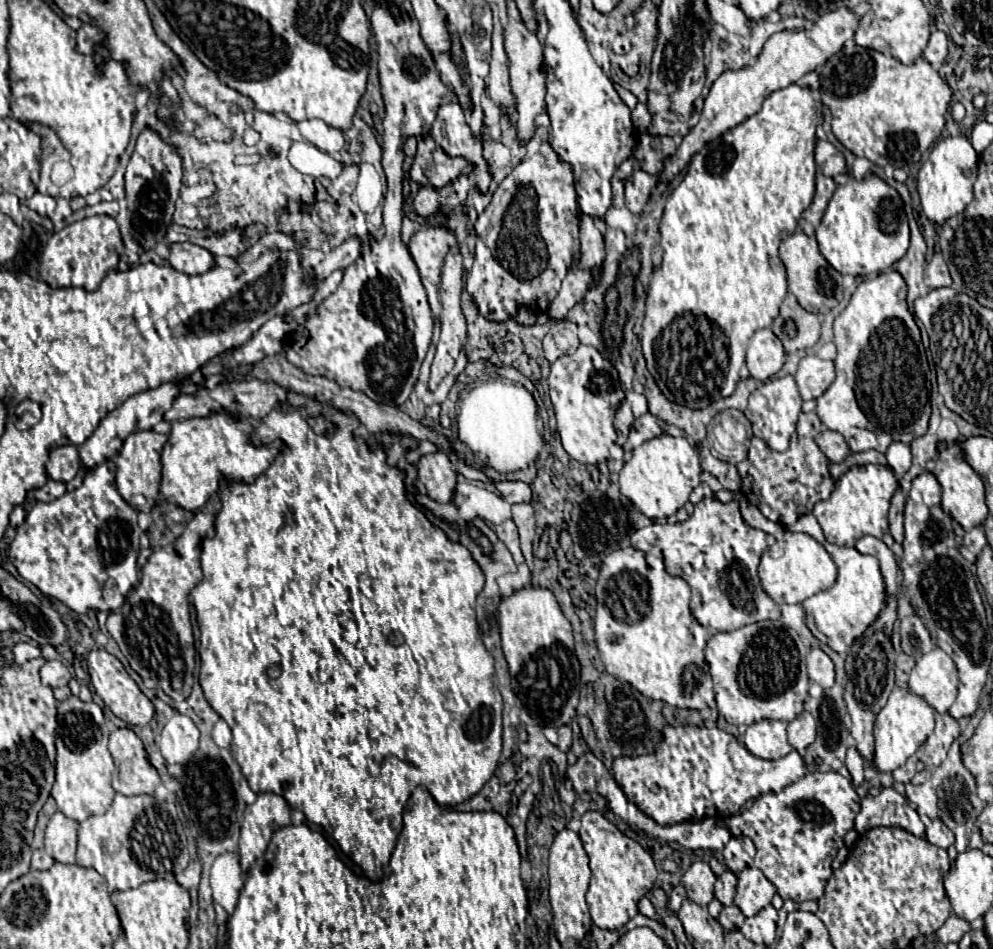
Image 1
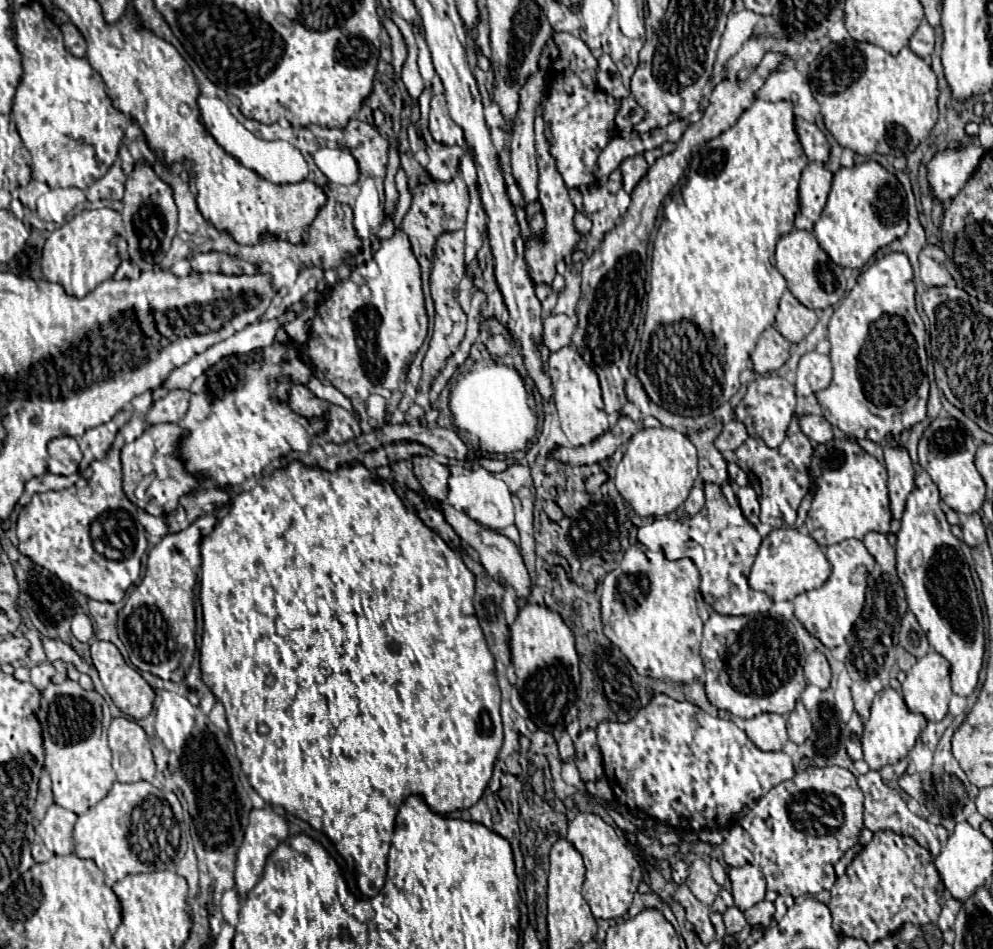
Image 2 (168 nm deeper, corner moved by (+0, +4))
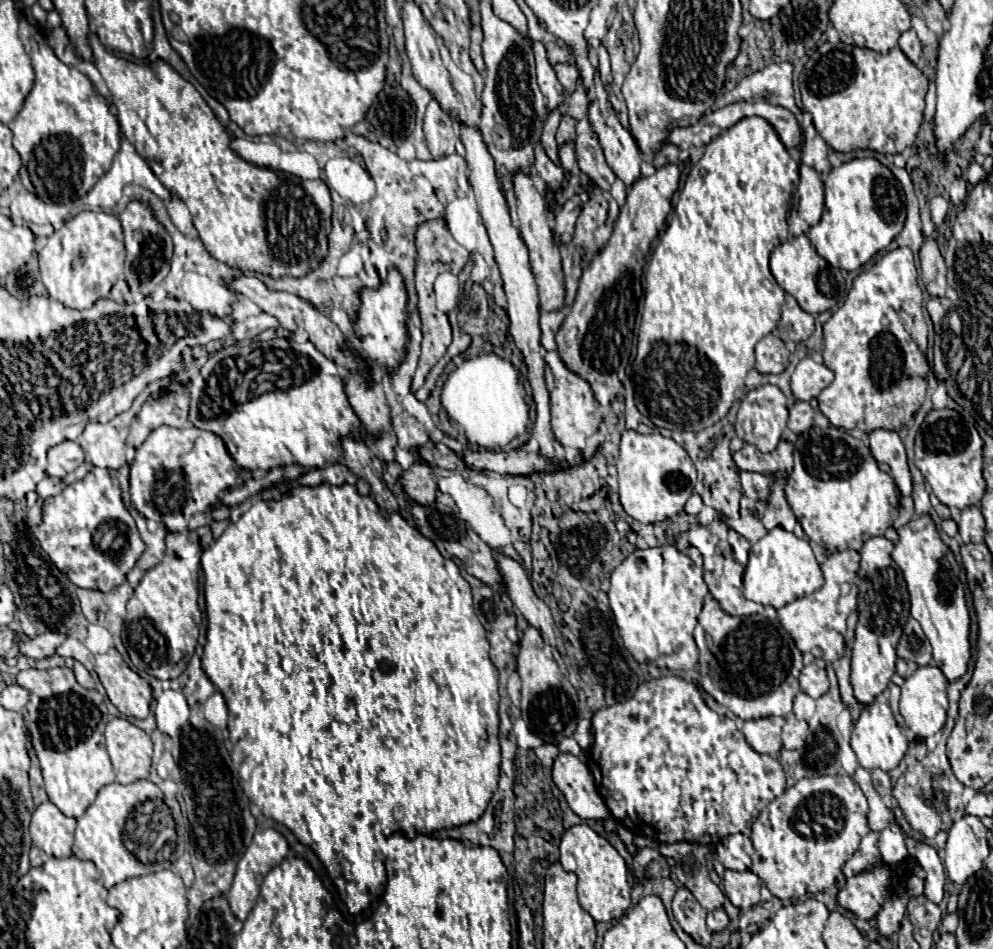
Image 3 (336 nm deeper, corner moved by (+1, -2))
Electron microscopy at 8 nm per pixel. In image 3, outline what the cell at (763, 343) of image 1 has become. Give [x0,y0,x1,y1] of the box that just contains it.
[756,333,788,375]

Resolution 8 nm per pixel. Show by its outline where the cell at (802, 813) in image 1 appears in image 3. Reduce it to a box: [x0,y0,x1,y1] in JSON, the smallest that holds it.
[752,775,868,901]

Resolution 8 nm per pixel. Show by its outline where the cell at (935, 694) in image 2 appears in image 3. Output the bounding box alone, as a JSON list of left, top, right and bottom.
[900,665,948,739]

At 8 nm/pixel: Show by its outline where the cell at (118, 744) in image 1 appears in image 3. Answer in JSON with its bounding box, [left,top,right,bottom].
[106,719,152,785]

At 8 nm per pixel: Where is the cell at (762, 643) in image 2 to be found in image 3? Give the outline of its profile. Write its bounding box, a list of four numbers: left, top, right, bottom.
[696,595,802,719]

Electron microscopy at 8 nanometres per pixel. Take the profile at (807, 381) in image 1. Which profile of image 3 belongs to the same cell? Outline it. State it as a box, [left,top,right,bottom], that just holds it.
[792,357,834,401]

